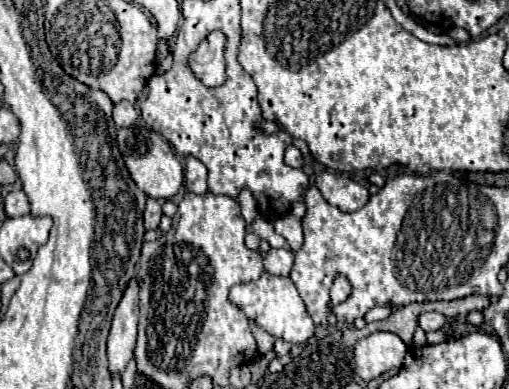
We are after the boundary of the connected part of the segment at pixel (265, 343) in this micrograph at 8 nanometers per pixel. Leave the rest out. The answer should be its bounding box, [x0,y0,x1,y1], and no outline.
[252,327,276,355]

